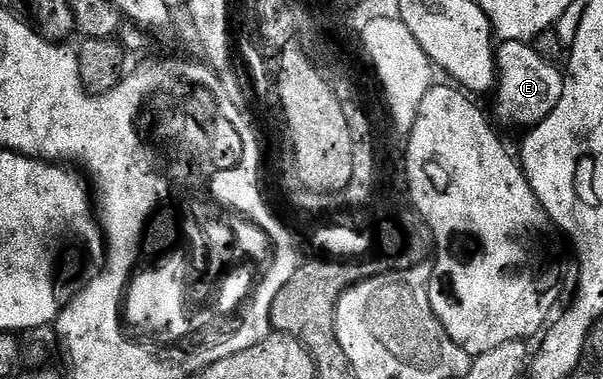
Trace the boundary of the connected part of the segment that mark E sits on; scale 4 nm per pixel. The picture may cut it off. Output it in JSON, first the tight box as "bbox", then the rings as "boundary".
{"bbox":[493,40,564,129],"boundary":[[[502,40],[495,53],[495,65],[497,82],[493,88],[493,119],[496,124],[530,129],[537,126],[549,113],[553,113],[557,101],[561,101],[564,72],[556,64],[542,59],[530,42]]]}

